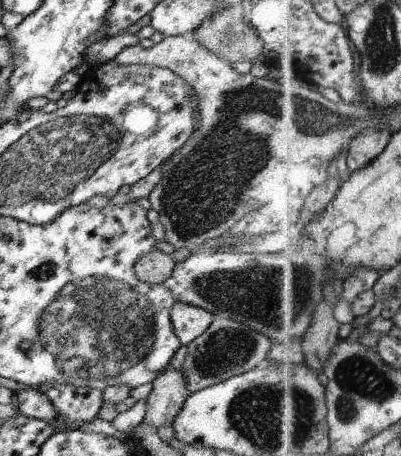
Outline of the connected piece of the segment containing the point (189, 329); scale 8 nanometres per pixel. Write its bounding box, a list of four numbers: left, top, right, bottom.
[169,300,214,345]

